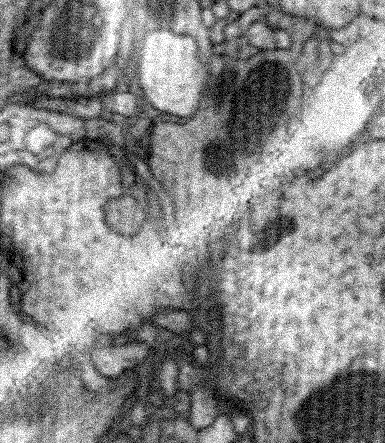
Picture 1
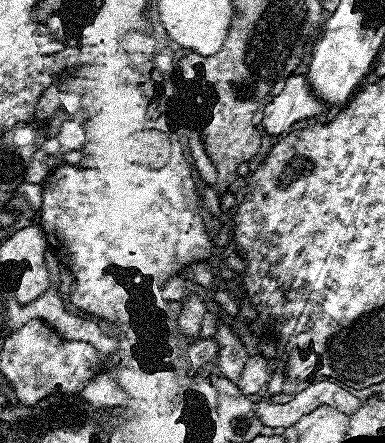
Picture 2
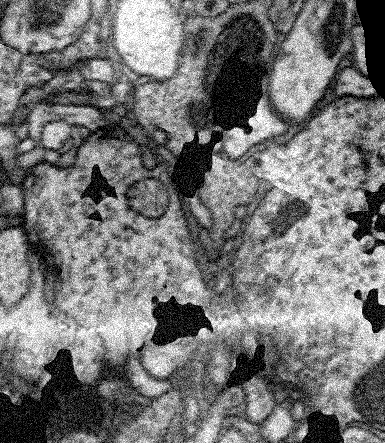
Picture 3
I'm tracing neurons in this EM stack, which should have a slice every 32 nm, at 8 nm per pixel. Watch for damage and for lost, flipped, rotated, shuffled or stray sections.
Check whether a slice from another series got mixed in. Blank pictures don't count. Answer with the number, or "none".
none

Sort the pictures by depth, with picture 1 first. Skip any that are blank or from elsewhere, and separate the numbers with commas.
1, 3, 2

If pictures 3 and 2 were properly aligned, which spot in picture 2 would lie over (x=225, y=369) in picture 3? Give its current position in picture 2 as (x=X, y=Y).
(x=197, y=323)

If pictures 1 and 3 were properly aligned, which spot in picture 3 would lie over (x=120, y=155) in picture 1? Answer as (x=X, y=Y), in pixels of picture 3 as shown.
(x=140, y=142)

